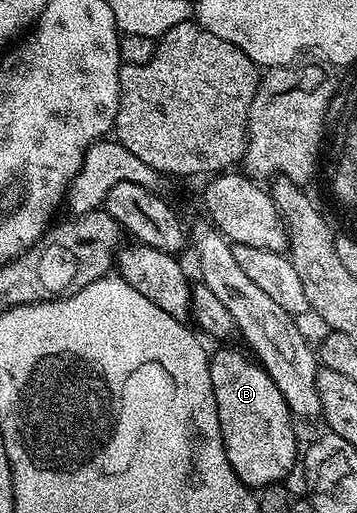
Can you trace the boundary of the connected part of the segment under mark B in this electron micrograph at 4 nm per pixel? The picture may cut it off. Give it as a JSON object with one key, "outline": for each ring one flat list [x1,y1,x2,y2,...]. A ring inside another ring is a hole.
{"outline":[[218,349,209,354,210,378,212,391,216,395,216,407,220,419,220,435,224,439,224,451,228,455,228,463,232,463,232,471,251,490,258,491,267,485,285,482,293,471,300,457,298,437,294,434,295,418,290,412,284,395,280,395,280,387,266,374,266,370,258,364,249,352,238,349]]}

